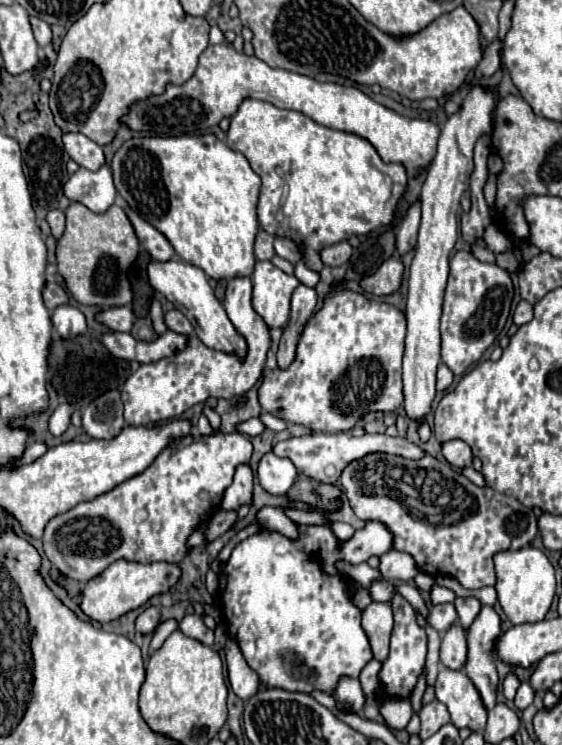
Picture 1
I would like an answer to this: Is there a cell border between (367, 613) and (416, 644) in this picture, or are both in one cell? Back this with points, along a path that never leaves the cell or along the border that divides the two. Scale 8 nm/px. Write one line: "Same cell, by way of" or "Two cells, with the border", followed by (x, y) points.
Two cells, with the border (382, 663), (384, 663), (387, 660), (388, 654), (390, 653), (390, 640), (394, 629), (394, 619), (391, 601)

